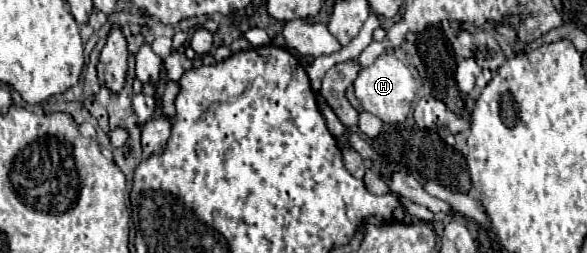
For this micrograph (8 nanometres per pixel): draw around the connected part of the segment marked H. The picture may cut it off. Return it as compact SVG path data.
M381 54L375 60L375 64L371 64L369 68L363 68L357 80L353 82L353 86L355 86L355 96L361 102L363 110L375 114L385 124L405 122L411 110L411 102L417 92L417 80L409 72L409 68L403 62L399 62L395 56L389 56L389 54Z

